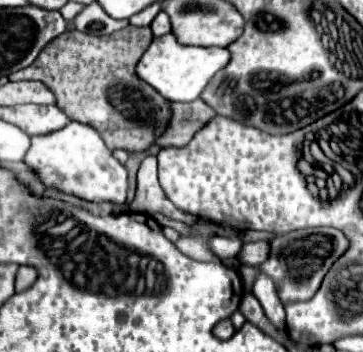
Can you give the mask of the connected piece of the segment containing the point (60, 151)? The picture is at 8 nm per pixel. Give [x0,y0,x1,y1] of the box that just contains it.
[23,122,127,204]

